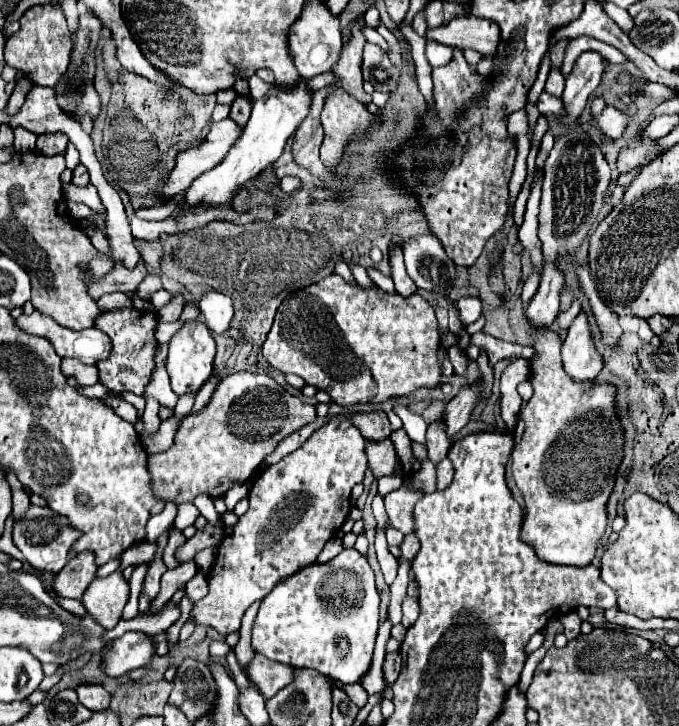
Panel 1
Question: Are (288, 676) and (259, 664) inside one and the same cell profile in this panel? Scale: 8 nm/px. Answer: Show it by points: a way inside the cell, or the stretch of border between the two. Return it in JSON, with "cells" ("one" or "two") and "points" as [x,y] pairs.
{"cells":"one","points":[[272,673]]}

